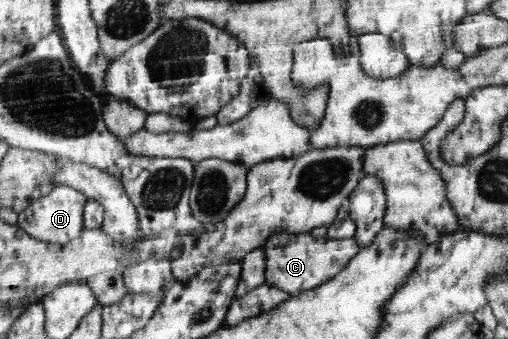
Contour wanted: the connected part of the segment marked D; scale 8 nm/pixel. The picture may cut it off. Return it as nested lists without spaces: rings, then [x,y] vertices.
[[[59,186],[47,196],[33,201],[18,214],[17,225],[22,226],[33,238],[43,242],[65,245],[81,236],[85,230],[84,210],[89,198],[69,186]]]

